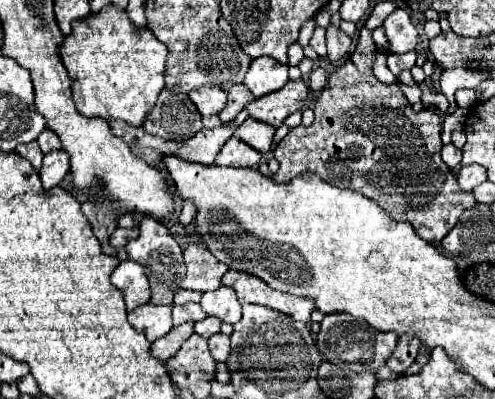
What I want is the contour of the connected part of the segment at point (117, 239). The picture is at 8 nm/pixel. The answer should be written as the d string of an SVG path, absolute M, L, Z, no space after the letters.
M133 226L133 228L117 228L115 232L113 232L113 236L109 238L109 244L113 246L113 248L123 248L131 238L135 238L137 236L137 228Z

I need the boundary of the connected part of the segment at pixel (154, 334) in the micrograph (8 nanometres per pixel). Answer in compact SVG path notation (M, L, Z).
M143 304L129 312L129 322L133 328L143 330L149 342L155 342L157 338L165 336L173 324L171 324L171 306L157 306L157 304Z

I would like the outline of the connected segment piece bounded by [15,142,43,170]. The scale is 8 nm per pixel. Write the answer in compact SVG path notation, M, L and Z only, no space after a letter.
M37 142L19 144L19 146L15 148L15 152L17 152L17 154L21 154L23 158L27 158L27 160L33 164L33 168L35 168L35 170L39 170L39 166L41 166L41 160L43 160L43 152L39 150Z

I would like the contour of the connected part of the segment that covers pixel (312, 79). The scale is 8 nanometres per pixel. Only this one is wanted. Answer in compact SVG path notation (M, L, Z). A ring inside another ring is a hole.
M321 66L313 68L309 74L309 88L315 92L321 92L325 88L325 84L327 84L327 72Z

